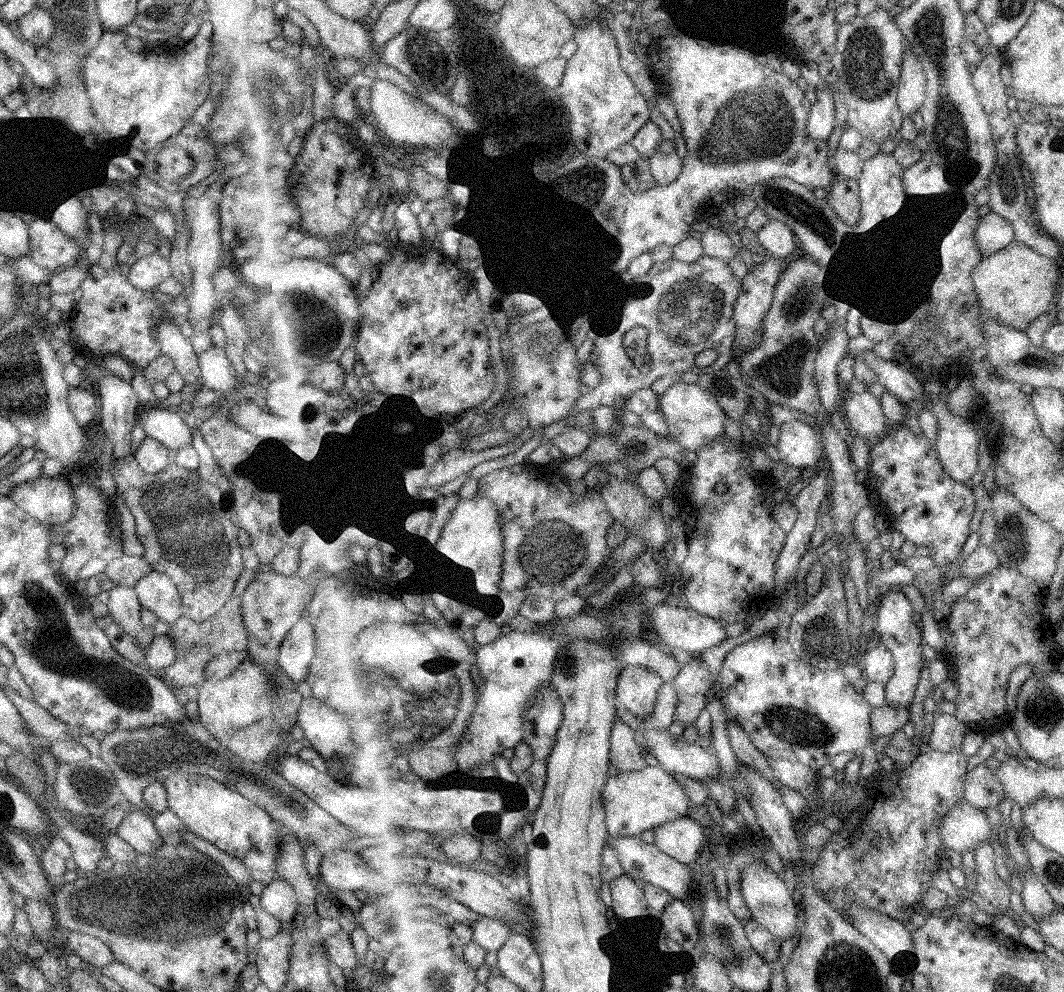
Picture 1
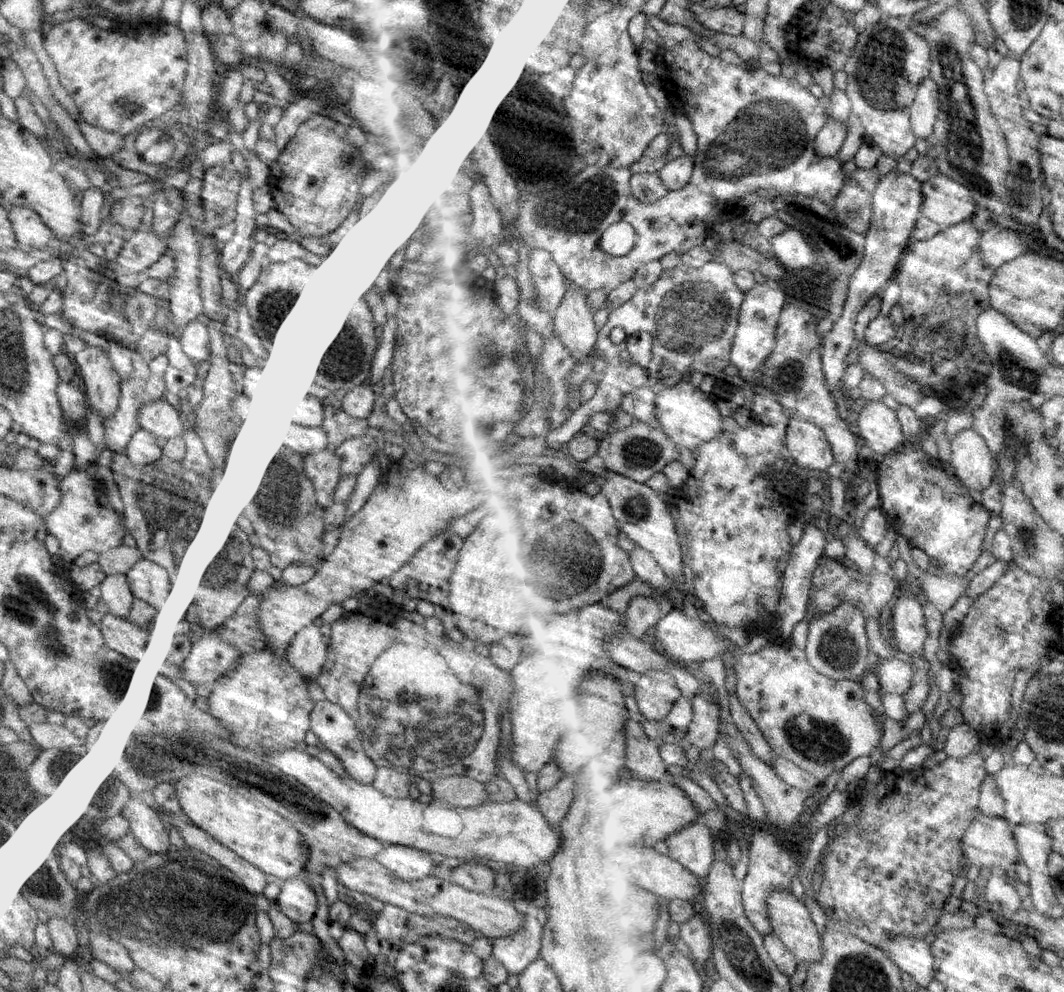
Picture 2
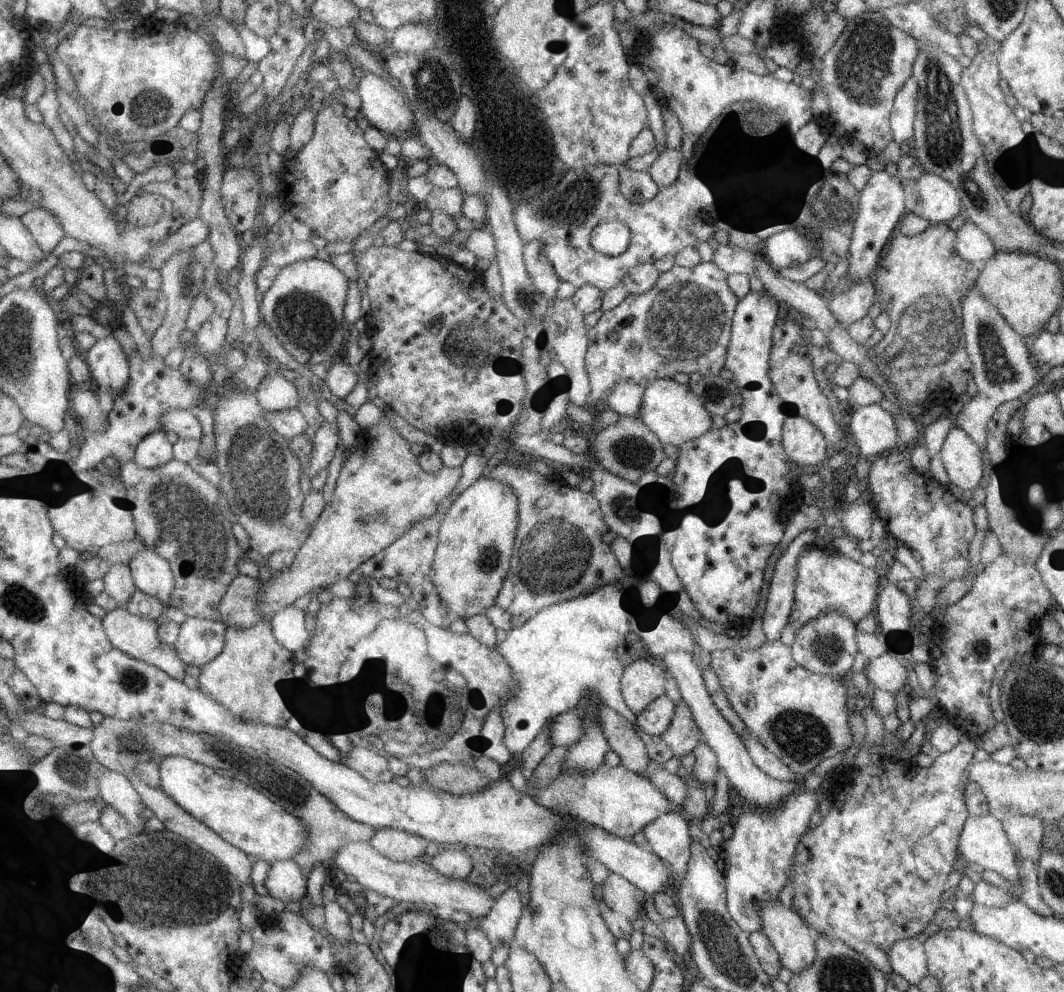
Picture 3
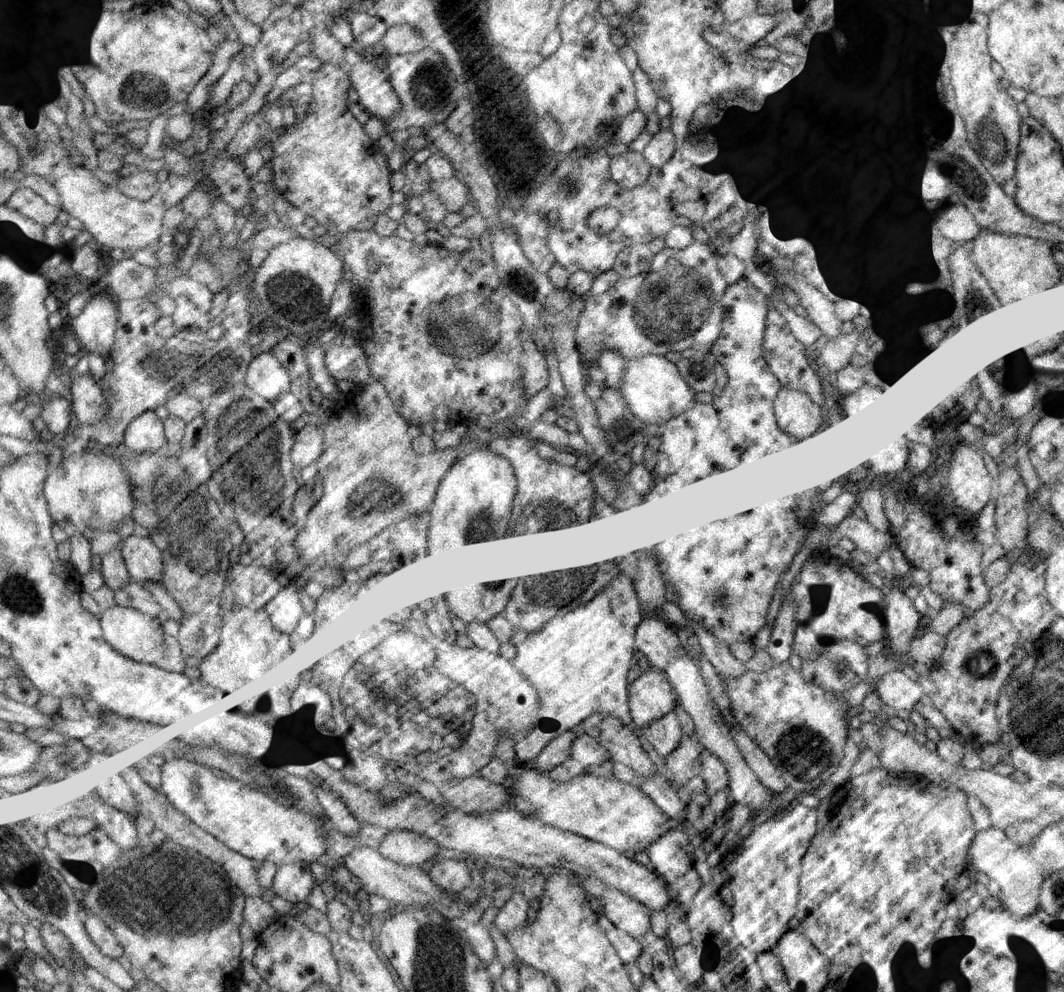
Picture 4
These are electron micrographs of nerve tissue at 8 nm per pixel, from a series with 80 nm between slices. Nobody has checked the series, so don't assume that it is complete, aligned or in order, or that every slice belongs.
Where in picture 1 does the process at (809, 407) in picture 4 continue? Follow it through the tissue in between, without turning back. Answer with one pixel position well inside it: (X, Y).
(798, 447)

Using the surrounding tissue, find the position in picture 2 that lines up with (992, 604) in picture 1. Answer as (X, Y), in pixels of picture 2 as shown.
(1007, 616)

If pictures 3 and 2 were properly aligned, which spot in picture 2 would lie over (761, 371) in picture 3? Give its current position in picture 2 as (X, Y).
(765, 367)

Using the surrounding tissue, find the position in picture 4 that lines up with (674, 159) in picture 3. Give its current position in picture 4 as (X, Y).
(667, 142)

